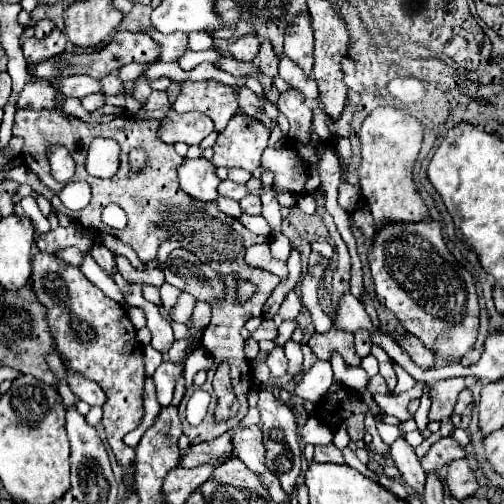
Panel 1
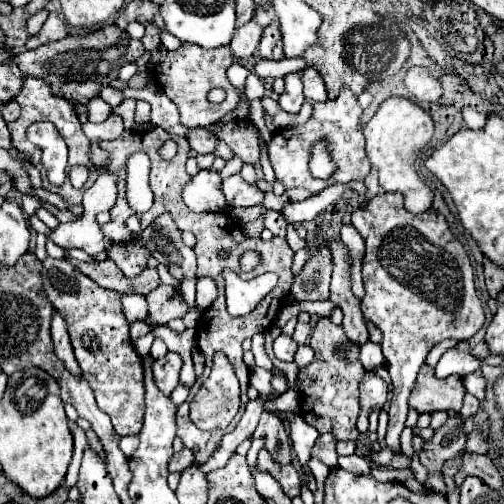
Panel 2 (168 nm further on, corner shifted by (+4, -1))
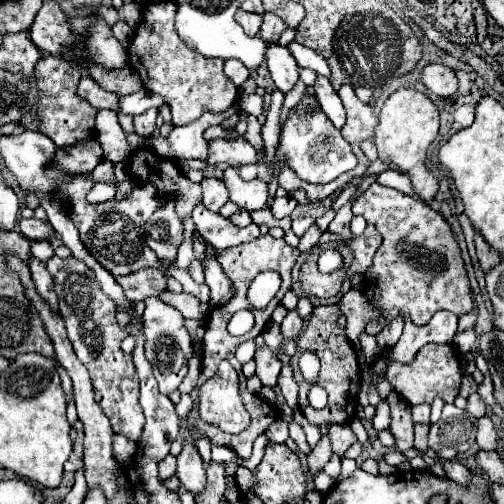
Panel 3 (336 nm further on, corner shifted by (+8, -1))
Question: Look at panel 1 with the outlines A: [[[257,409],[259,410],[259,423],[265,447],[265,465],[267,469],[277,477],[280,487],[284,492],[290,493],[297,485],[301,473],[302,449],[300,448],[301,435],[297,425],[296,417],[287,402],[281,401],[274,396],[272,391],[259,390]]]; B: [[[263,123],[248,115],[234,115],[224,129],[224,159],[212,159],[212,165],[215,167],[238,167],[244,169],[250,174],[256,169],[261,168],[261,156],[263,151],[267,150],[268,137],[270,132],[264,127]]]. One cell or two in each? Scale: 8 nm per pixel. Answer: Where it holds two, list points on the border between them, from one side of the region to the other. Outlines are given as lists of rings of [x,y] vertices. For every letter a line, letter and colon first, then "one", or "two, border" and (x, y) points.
A: one
B: one

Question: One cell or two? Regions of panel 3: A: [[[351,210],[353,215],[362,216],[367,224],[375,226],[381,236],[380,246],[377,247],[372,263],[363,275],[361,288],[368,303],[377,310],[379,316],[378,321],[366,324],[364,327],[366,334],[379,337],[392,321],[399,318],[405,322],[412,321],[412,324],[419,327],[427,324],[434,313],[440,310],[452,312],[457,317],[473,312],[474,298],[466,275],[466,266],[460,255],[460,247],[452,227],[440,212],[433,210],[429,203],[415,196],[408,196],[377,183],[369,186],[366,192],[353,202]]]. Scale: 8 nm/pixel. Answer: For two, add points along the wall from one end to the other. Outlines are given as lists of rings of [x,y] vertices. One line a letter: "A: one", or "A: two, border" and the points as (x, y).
A: one

